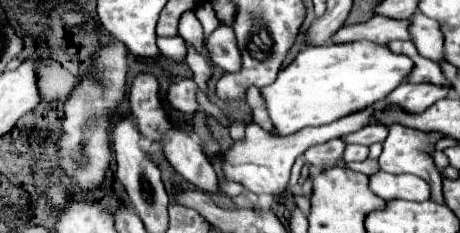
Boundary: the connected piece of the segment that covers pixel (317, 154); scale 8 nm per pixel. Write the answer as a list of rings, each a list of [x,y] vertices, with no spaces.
[[[331,139],[323,145],[313,145],[307,149],[307,153],[303,153],[303,159],[315,167],[331,167],[339,157],[343,157],[343,149],[345,143],[341,139]]]

